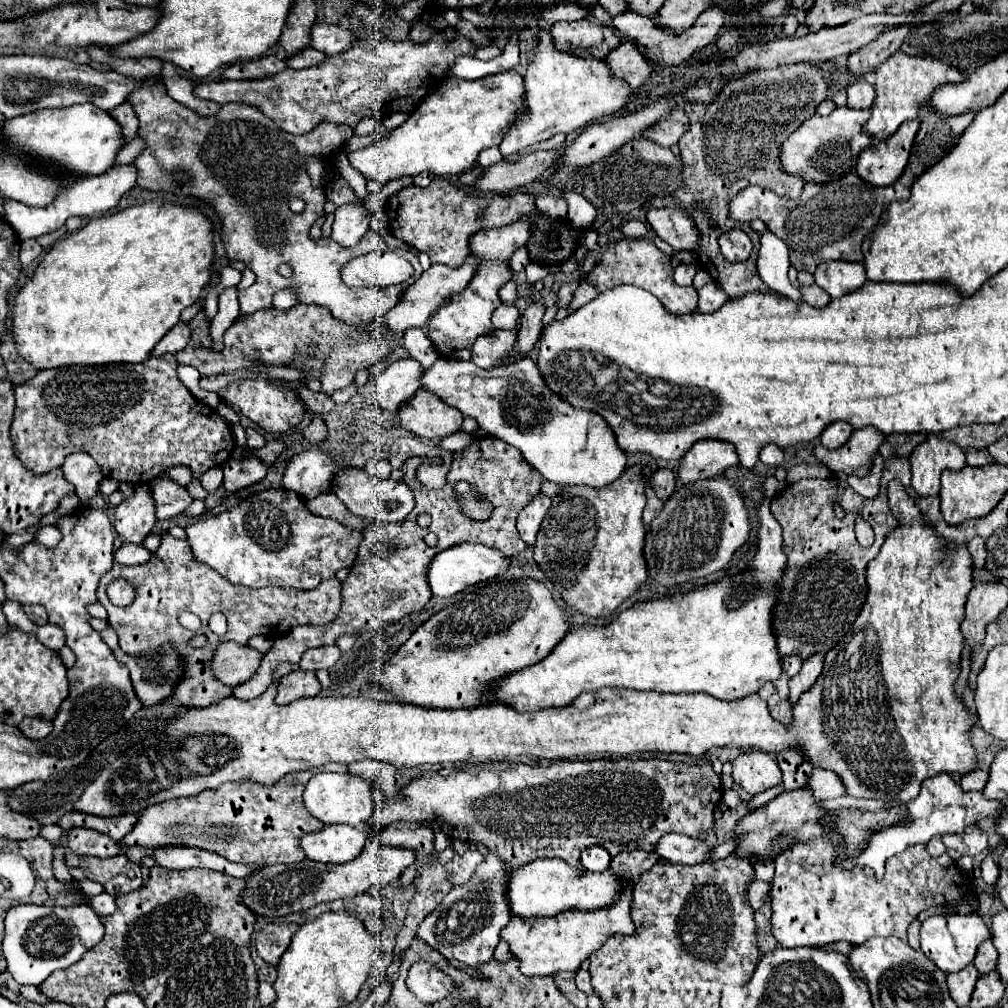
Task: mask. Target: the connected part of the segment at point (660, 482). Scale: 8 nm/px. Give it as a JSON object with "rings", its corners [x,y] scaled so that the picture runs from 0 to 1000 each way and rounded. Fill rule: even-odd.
{"rings":[[[654,464],[646,472],[646,484],[656,496],[662,496],[666,492],[666,488],[670,486],[670,480],[672,480],[672,472],[664,464]]]}

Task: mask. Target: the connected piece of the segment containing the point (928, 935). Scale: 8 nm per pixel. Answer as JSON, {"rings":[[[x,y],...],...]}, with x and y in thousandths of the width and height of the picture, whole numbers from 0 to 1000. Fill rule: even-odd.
{"rings":[[[934,907],[924,909],[914,917],[914,942],[938,966],[951,964],[961,958],[967,950],[969,938],[981,931],[983,925],[971,907]]]}

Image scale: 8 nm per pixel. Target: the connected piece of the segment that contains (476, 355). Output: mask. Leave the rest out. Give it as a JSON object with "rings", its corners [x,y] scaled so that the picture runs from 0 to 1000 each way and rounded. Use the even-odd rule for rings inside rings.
{"rings":[[[509,325],[509,327],[489,327],[487,331],[475,333],[475,335],[471,337],[469,345],[467,345],[467,357],[469,357],[473,363],[477,363],[477,365],[489,365],[489,363],[495,359],[495,355],[499,355],[499,353],[505,349],[505,345],[509,343],[511,335],[513,335],[513,327],[511,327],[511,325]]]}

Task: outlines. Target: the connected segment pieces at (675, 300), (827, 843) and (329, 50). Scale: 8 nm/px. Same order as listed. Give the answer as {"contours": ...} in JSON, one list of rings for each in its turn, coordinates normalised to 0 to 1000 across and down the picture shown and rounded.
{"contours":[[[[628,236],[628,238],[614,238],[610,242],[604,242],[604,246],[598,250],[596,260],[578,276],[568,290],[568,298],[564,302],[564,312],[574,308],[578,302],[592,296],[598,288],[610,286],[612,282],[628,282],[638,288],[644,288],[648,294],[656,298],[656,302],[668,310],[668,312],[686,312],[691,306],[691,288],[688,284],[678,286],[672,284],[668,278],[668,272],[664,270],[664,254],[658,252],[648,238],[644,236]]],[[[807,831],[795,837],[785,837],[781,843],[769,849],[767,853],[769,871],[765,881],[765,899],[767,899],[765,915],[767,915],[767,929],[777,940],[791,940],[791,938],[813,940],[832,933],[840,933],[844,937],[856,937],[866,929],[892,929],[894,933],[900,933],[902,917],[910,911],[912,905],[924,899],[945,903],[957,893],[965,905],[969,905],[971,901],[961,869],[953,865],[953,861],[949,861],[949,855],[943,849],[939,847],[934,847],[934,851],[922,849],[918,837],[908,837],[908,841],[902,841],[900,845],[880,853],[880,863],[876,873],[870,873],[864,861],[848,859],[846,863],[832,863],[828,859],[828,853],[830,845],[822,831]]],[[[313,24],[309,28],[309,48],[320,54],[336,54],[342,52],[350,42],[356,40],[348,30],[330,26],[330,24]]]]}

